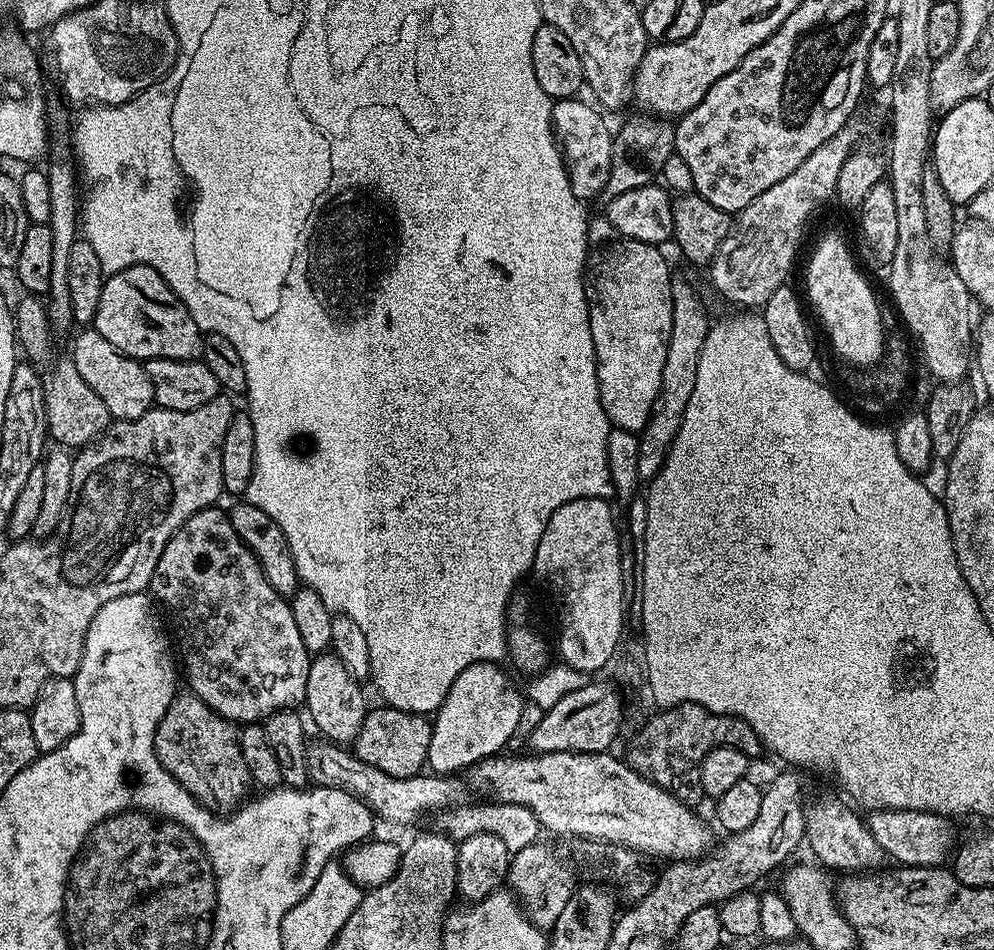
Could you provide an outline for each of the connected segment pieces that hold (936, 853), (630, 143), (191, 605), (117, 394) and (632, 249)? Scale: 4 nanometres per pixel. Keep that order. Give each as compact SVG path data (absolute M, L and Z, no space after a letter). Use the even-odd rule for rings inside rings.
M878 808L867 813L866 823L870 834L874 834L874 842L878 842L878 846L882 846L884 853L891 859L893 856L897 865L909 868L935 868L943 865L953 855L953 821L947 816L922 810Z
M636 114L633 120L628 120L612 138L612 165L609 170L609 178L604 186L603 195L611 198L618 194L626 194L626 190L638 190L642 186L653 183L656 175L668 164L668 159L673 159L676 150L676 130L673 121L651 114Z
M220 506L204 508L198 514L190 517L175 532L170 538L170 542L166 542L166 546L162 550L162 558L158 558L158 566L154 566L150 592L159 603L160 600L164 603L165 610L172 615L172 620L176 623L176 636L180 639L180 652L178 648L178 656L182 661L183 679L184 676L188 679L187 687L198 698L202 698L202 702L206 702L206 706L210 706L210 710L214 710L220 716L225 716L226 719L243 726L264 722L269 716L274 715L275 712L284 709L296 710L304 704L310 653L306 650L306 646L302 646L302 638L298 634L298 625L294 622L291 603L285 597L280 596L278 590L274 590L274 586L270 586L270 582L266 582L266 574L262 574L262 566L254 558L252 551L242 542L242 538L238 538L229 513L225 509L223 512Z
M84 330L80 337L72 344L70 358L74 366L78 366L78 374L102 402L106 402L106 410L110 410L113 421L137 420L142 418L153 408L156 403L154 398L154 386L148 377L148 369L135 356L127 356L120 352L102 334L95 330Z
M623 238L615 242L617 244L591 257L586 272L590 334L594 338L598 386L609 425L639 434L650 418L654 398L658 398L658 390L662 386L662 366L666 366L666 350L670 346L672 329L674 273L668 269L668 260L657 245Z

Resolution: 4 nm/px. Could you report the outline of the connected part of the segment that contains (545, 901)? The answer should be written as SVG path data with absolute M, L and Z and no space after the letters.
M537 842L518 850L508 861L507 887L518 897L523 909L532 918L532 923L551 930L558 914L566 902L570 902L578 887L578 880L572 877L572 868L560 857L560 852L552 844Z

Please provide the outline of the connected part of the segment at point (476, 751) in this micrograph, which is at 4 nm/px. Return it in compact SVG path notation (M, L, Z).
M499 663L471 664L458 674L454 686L450 686L450 694L442 702L442 706L434 713L432 734L430 736L430 754L427 767L436 774L460 774L460 771L471 769L473 764L480 763L487 756L503 753L510 742L510 734L518 727L518 717L522 714L525 697L508 681L506 673L500 669Z

